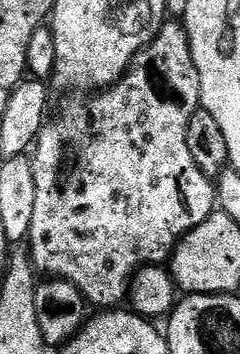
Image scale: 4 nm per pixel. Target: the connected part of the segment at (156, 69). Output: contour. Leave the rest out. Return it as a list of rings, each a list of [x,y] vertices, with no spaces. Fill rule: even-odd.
[[[166,22],[160,27],[160,33],[150,41],[147,48],[143,52],[136,55],[135,60],[132,61],[132,67],[130,69],[131,75],[136,78],[119,80],[117,84],[112,85],[111,88],[103,89],[99,94],[93,98],[89,104],[83,104],[82,101],[76,100],[73,104],[68,104],[64,109],[61,110],[60,116],[53,115],[51,119],[45,123],[44,128],[40,132],[40,137],[36,139],[34,145],[34,153],[31,157],[32,169],[34,170],[34,184],[38,186],[38,191],[34,197],[34,222],[30,222],[30,230],[28,231],[27,245],[30,247],[32,253],[32,267],[36,269],[37,273],[43,274],[48,278],[59,278],[61,280],[68,280],[74,286],[78,286],[78,290],[84,295],[84,299],[88,301],[89,305],[96,310],[112,310],[120,304],[129,299],[132,285],[135,281],[137,272],[141,268],[146,268],[149,266],[164,266],[171,261],[172,253],[176,251],[176,245],[180,243],[180,237],[185,236],[190,230],[194,230],[198,226],[202,226],[202,222],[206,222],[206,218],[210,218],[212,213],[217,211],[218,205],[216,202],[216,184],[199,169],[198,163],[194,162],[194,157],[190,154],[189,143],[187,142],[187,127],[190,126],[190,118],[195,114],[197,108],[200,107],[200,81],[193,78],[196,75],[196,67],[194,66],[194,54],[190,50],[190,38],[188,37],[188,32],[184,28],[183,23],[180,22]],[[154,76],[180,76],[177,80],[157,80]],[[140,78],[146,78],[146,86],[148,86],[148,94],[140,94]]]

